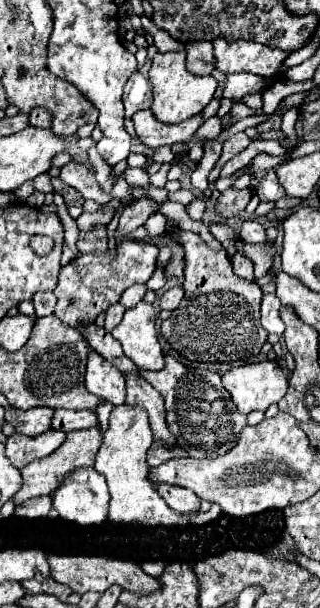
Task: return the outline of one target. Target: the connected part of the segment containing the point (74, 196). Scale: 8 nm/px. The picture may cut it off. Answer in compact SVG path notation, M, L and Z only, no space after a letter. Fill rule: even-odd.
M59 177L53 179L53 187L55 187L55 191L57 191L59 195L63 195L63 199L65 199L67 205L77 205L77 207L83 205L83 197L81 197L81 193L79 193L77 189L65 185Z

